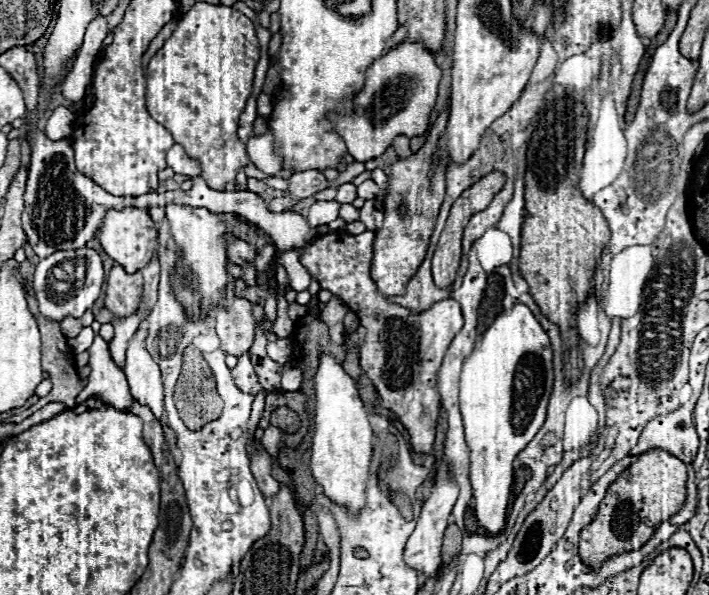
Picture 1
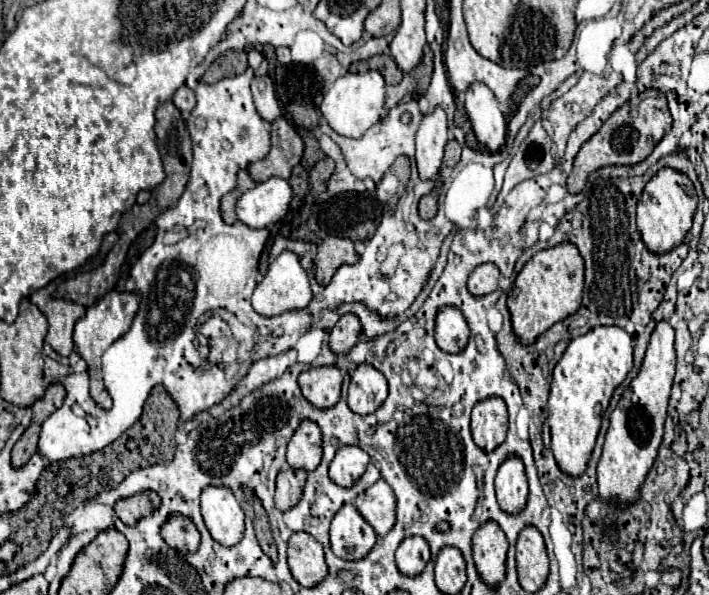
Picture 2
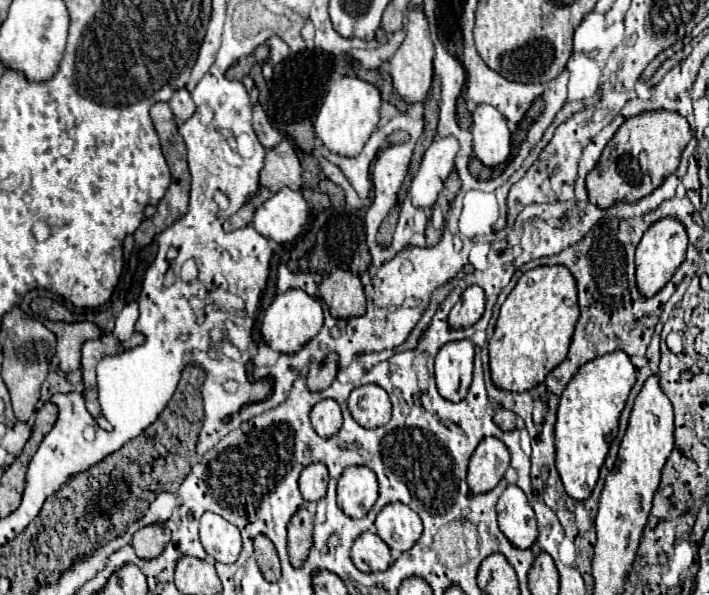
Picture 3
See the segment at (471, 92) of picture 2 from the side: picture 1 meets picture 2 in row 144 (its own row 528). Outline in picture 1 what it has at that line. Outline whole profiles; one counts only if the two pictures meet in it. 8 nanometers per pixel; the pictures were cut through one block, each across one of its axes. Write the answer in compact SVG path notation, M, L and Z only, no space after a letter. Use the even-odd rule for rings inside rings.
M514 304L510 310L498 314L490 328L482 334L482 340L464 360L464 368L460 372L460 410L466 428L466 444L470 448L470 482L476 500L476 518L488 534L498 534L504 530L514 458L542 428L546 420L548 398L552 394L552 384L552 344L526 304Z

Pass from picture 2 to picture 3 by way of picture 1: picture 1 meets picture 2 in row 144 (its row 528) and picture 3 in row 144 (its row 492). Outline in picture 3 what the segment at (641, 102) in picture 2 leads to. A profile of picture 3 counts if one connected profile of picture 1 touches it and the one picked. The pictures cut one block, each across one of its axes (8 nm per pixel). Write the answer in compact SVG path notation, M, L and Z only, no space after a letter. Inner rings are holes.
M650 110L626 118L614 138L606 144L596 168L586 176L588 198L600 208L608 208L618 200L640 200L676 170L680 154L690 138L692 130L688 120L672 110Z

